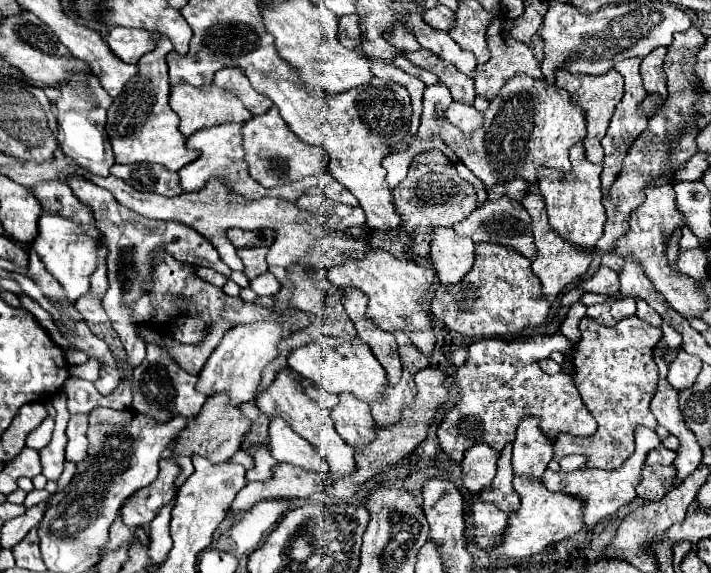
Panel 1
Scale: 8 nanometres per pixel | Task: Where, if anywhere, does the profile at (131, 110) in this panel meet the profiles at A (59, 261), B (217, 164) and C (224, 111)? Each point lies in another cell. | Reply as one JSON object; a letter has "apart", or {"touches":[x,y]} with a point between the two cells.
{"A":"apart","B":{"touches":[189,149]},"C":{"touches":[175,112]}}

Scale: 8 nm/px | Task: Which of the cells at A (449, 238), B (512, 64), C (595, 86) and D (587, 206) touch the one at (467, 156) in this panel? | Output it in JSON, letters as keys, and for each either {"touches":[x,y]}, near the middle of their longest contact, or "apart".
{"A":"apart","B":{"touches":[512,77]},"C":{"touches":[575,104]},"D":{"touches":[555,168]}}

